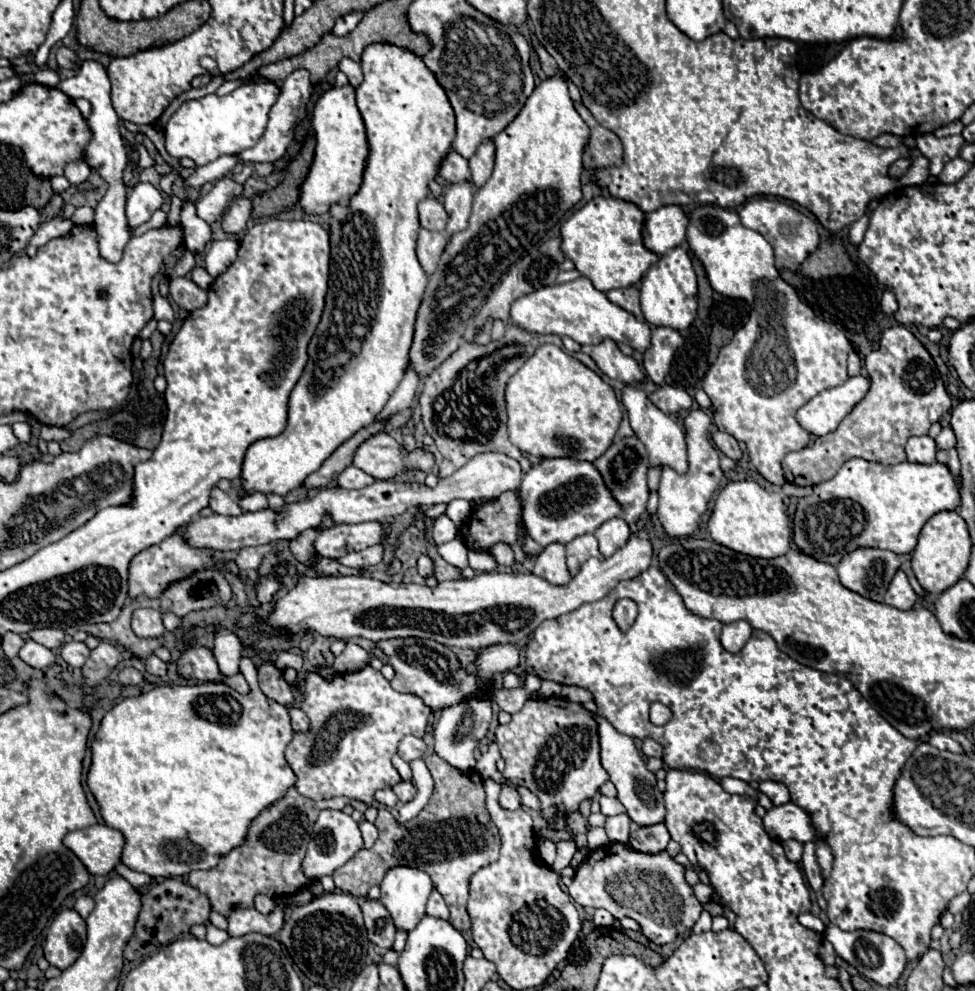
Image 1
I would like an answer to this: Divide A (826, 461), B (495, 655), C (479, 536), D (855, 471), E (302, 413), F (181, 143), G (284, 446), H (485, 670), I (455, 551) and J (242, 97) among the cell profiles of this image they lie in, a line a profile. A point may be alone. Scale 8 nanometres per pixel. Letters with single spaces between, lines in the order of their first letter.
A
B H
C
D
E G
F J
I

